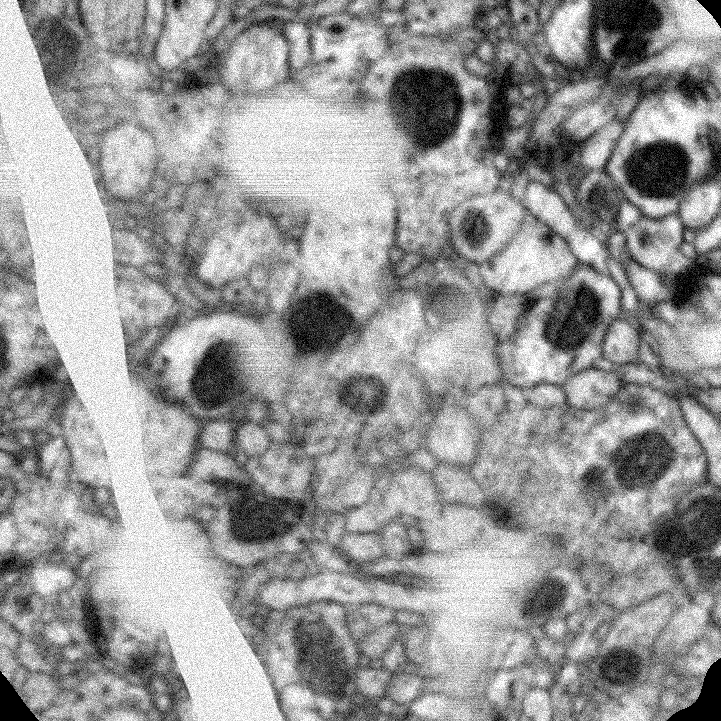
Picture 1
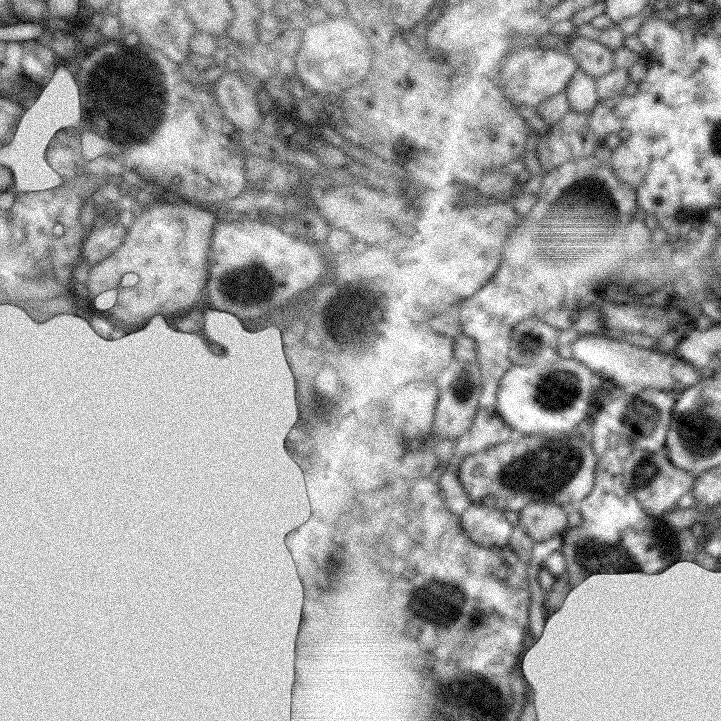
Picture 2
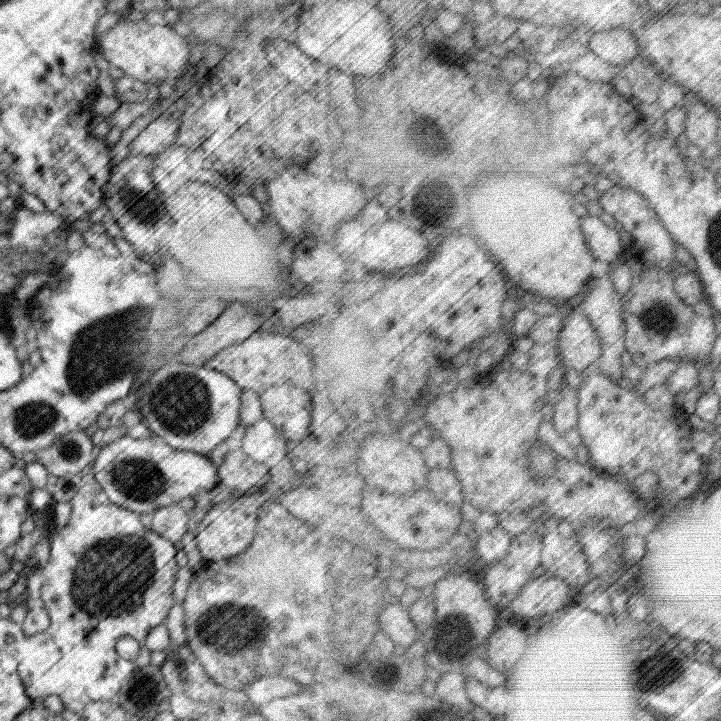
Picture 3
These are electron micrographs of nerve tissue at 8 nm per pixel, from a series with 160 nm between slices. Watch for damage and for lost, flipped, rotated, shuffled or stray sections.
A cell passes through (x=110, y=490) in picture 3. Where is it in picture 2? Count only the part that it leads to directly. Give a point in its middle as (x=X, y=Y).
(x=526, y=470)

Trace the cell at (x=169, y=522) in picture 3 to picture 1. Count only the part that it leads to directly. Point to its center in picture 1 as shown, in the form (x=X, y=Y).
(x=622, y=345)

